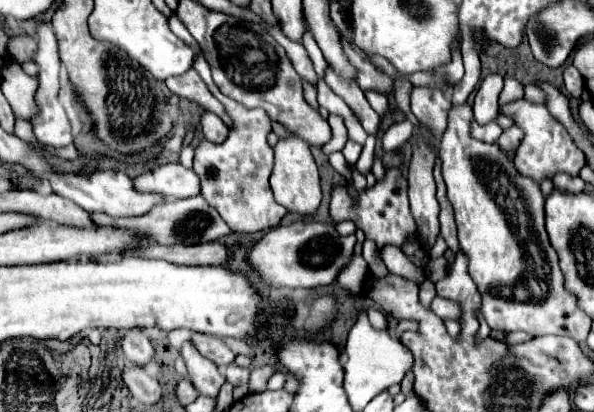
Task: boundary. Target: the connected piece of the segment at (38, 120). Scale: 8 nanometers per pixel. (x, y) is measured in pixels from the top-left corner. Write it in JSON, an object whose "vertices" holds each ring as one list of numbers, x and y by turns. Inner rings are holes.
{"vertices":[[40,23,36,27,36,51,34,51,34,57,32,61,36,63,38,67,38,91,36,91,36,103,38,103,38,113,30,119,32,123,32,131,34,131,34,137,40,145,46,145,46,147,54,147,54,149,60,149,60,147,66,147,72,143,72,131,70,131,70,121,66,117,66,111,60,103,60,97,58,97,58,91,60,91,60,57,58,57,58,47,56,47,56,37,50,29,48,23]]}

